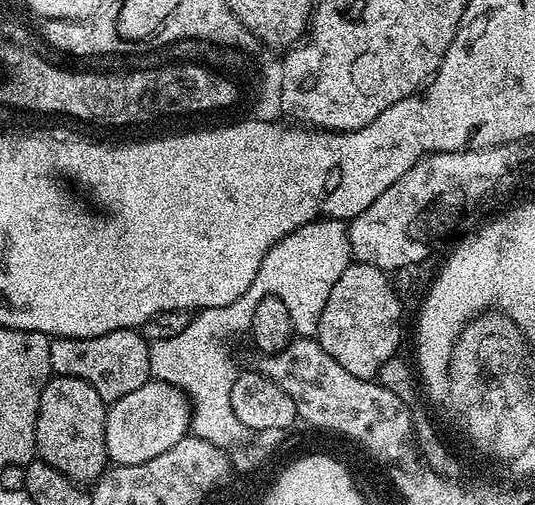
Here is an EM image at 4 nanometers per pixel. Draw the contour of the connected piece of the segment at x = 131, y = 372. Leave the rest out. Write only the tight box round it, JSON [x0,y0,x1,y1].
[50,329,152,404]

